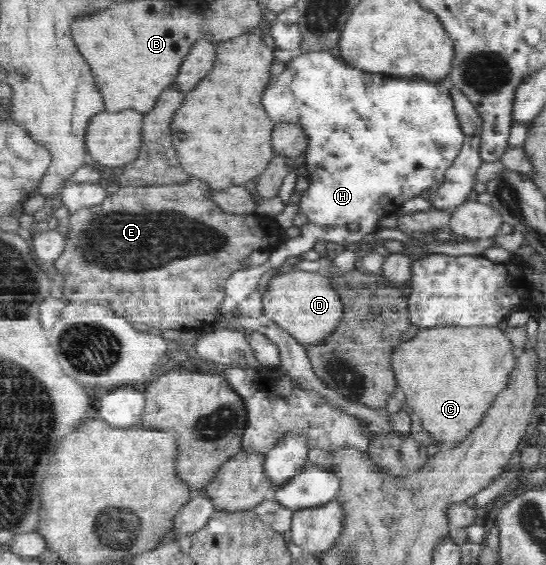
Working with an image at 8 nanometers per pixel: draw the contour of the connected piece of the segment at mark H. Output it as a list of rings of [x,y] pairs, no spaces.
[[[325,51],[316,53],[296,53],[287,65],[285,65],[285,69],[280,74],[273,75],[273,79],[269,83],[268,88],[269,90],[264,94],[265,98],[263,98],[263,106],[265,106],[265,110],[269,112],[269,116],[271,116],[271,118],[273,118],[277,123],[300,123],[301,127],[305,129],[305,133],[309,134],[309,146],[306,149],[306,161],[304,165],[306,166],[307,178],[310,180],[310,186],[307,190],[301,193],[300,203],[298,204],[305,216],[307,216],[307,222],[300,226],[302,235],[295,239],[287,238],[286,242],[283,243],[283,246],[279,246],[279,248],[270,252],[270,258],[267,262],[261,265],[249,266],[242,268],[241,270],[236,270],[228,278],[228,281],[225,284],[225,302],[222,302],[222,307],[220,308],[221,317],[217,320],[216,324],[213,325],[215,330],[218,328],[217,325],[221,321],[228,320],[229,312],[231,312],[237,304],[243,302],[245,298],[257,290],[257,284],[259,284],[261,276],[263,276],[267,270],[278,268],[287,262],[289,257],[299,257],[300,255],[312,250],[316,242],[319,240],[324,240],[325,242],[336,242],[346,247],[355,247],[366,242],[370,238],[371,234],[378,229],[377,220],[379,220],[381,216],[395,213],[396,209],[400,204],[403,204],[407,198],[411,198],[411,196],[415,195],[426,194],[427,190],[429,190],[432,185],[439,185],[443,182],[447,168],[453,164],[453,161],[459,155],[459,152],[461,152],[461,148],[463,148],[463,144],[467,138],[466,134],[461,131],[456,106],[454,105],[454,100],[450,93],[451,86],[446,82],[446,80],[409,80],[409,78],[386,76],[381,73],[366,73],[358,68],[349,66],[342,59],[333,57],[329,51]]]

